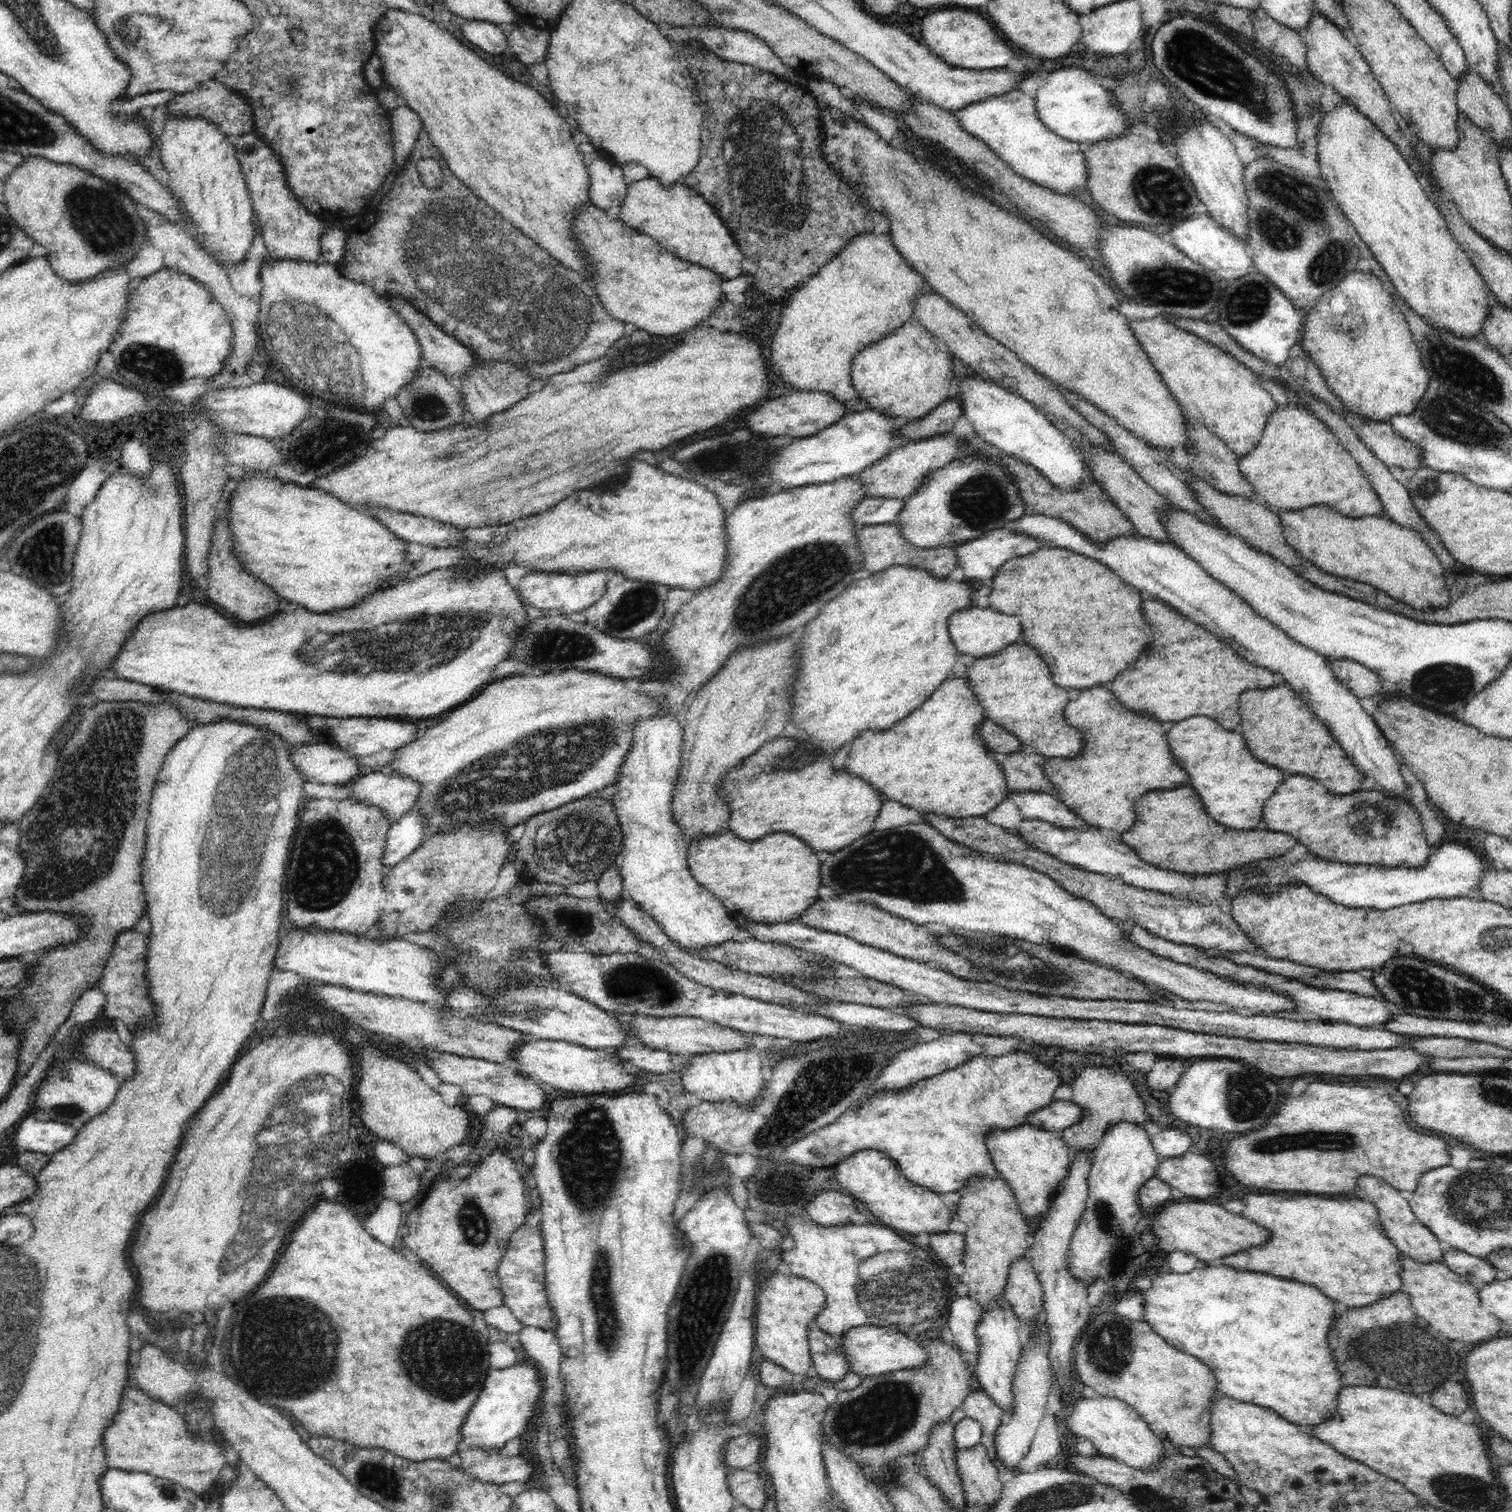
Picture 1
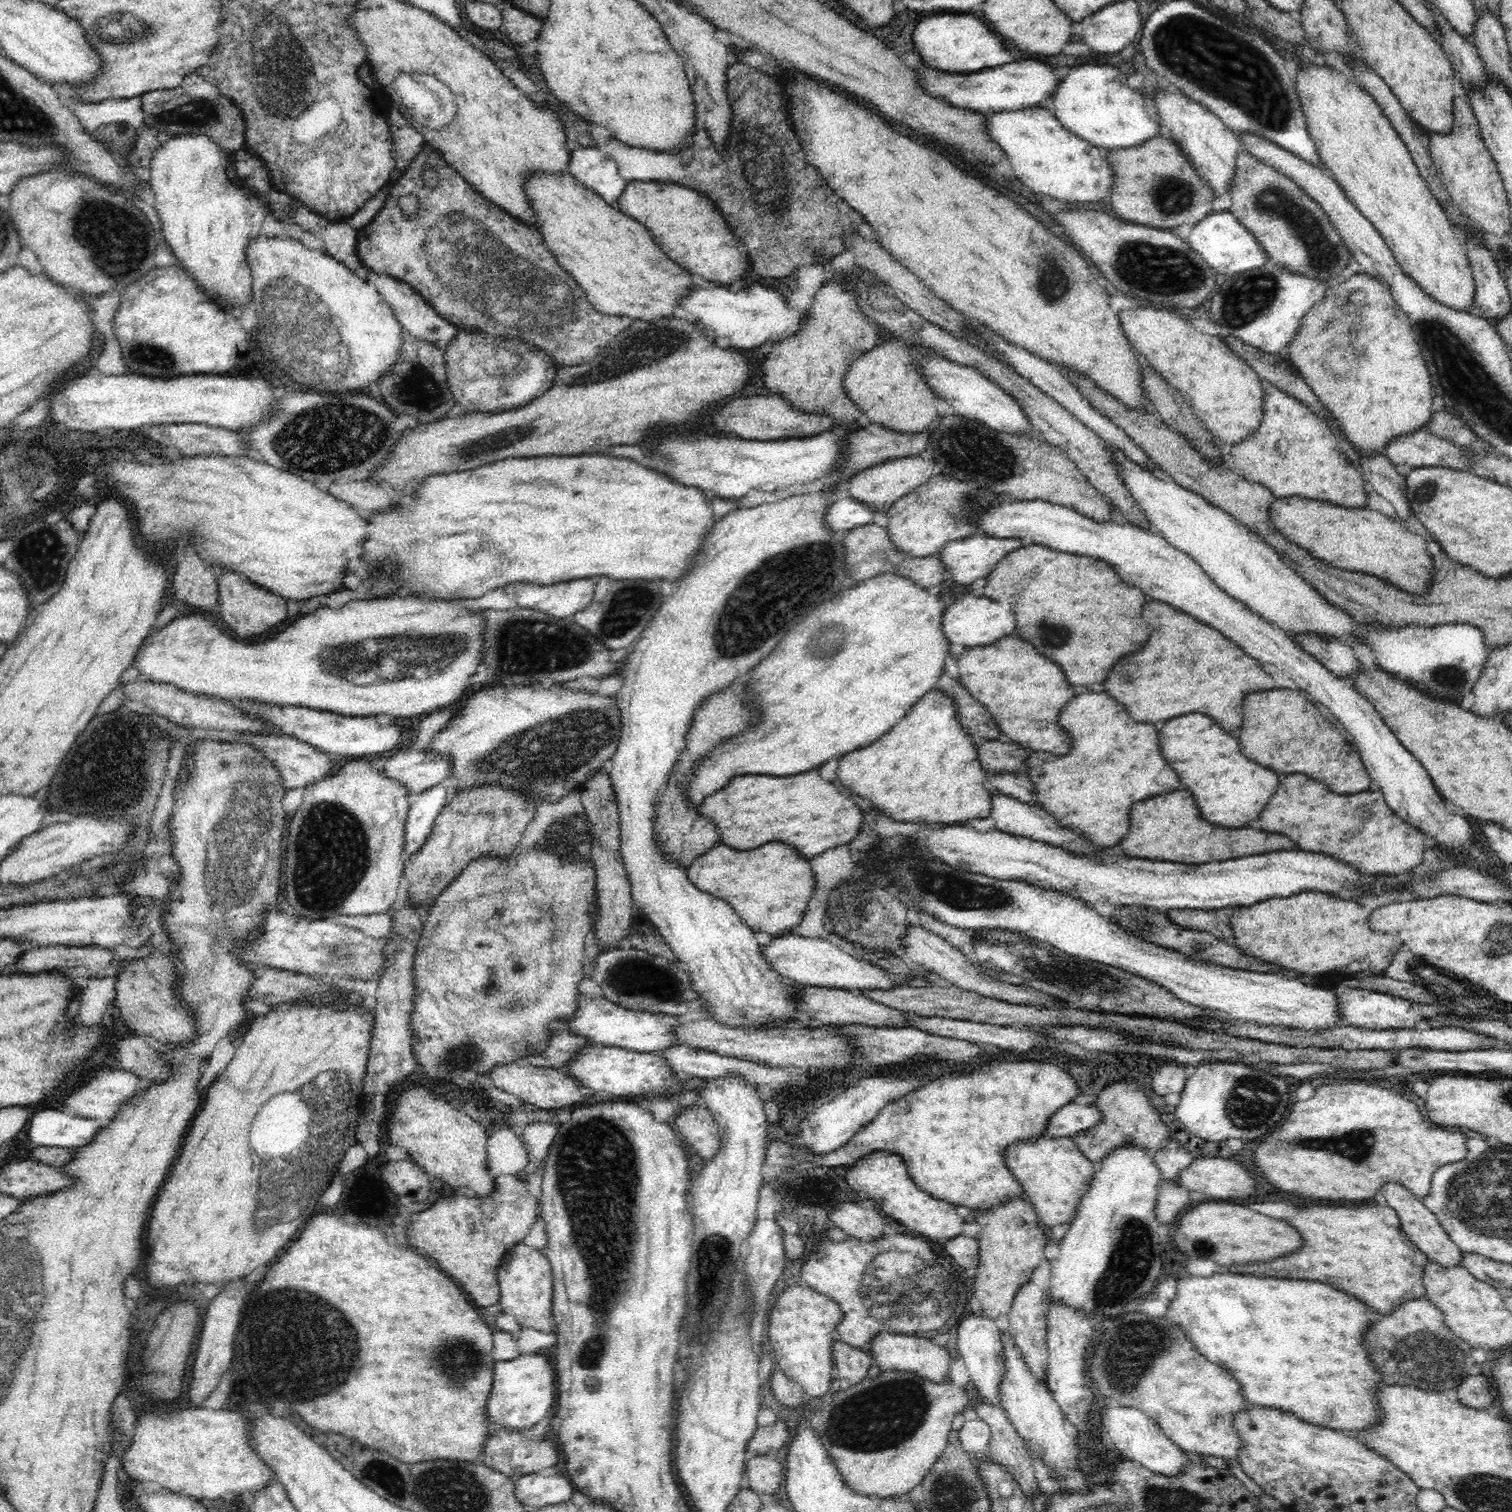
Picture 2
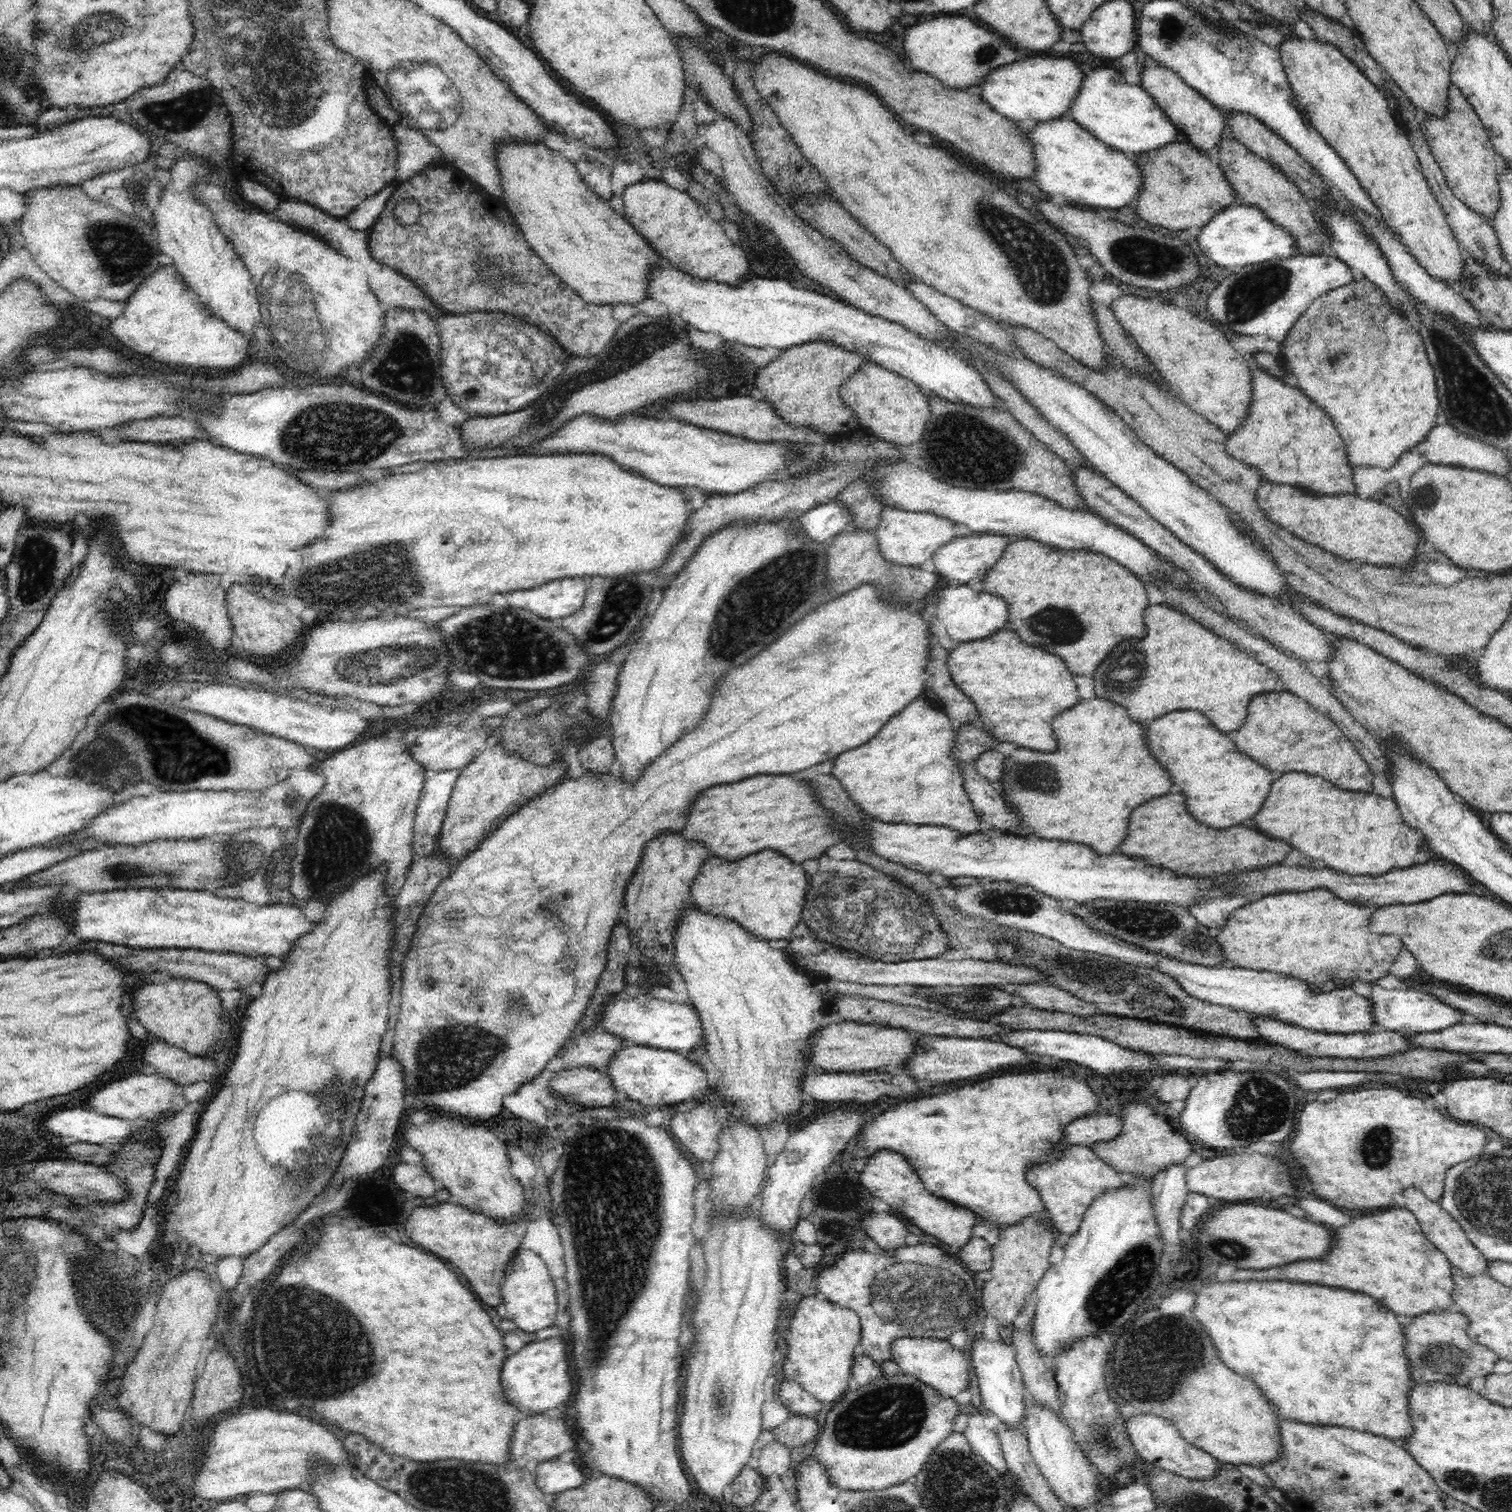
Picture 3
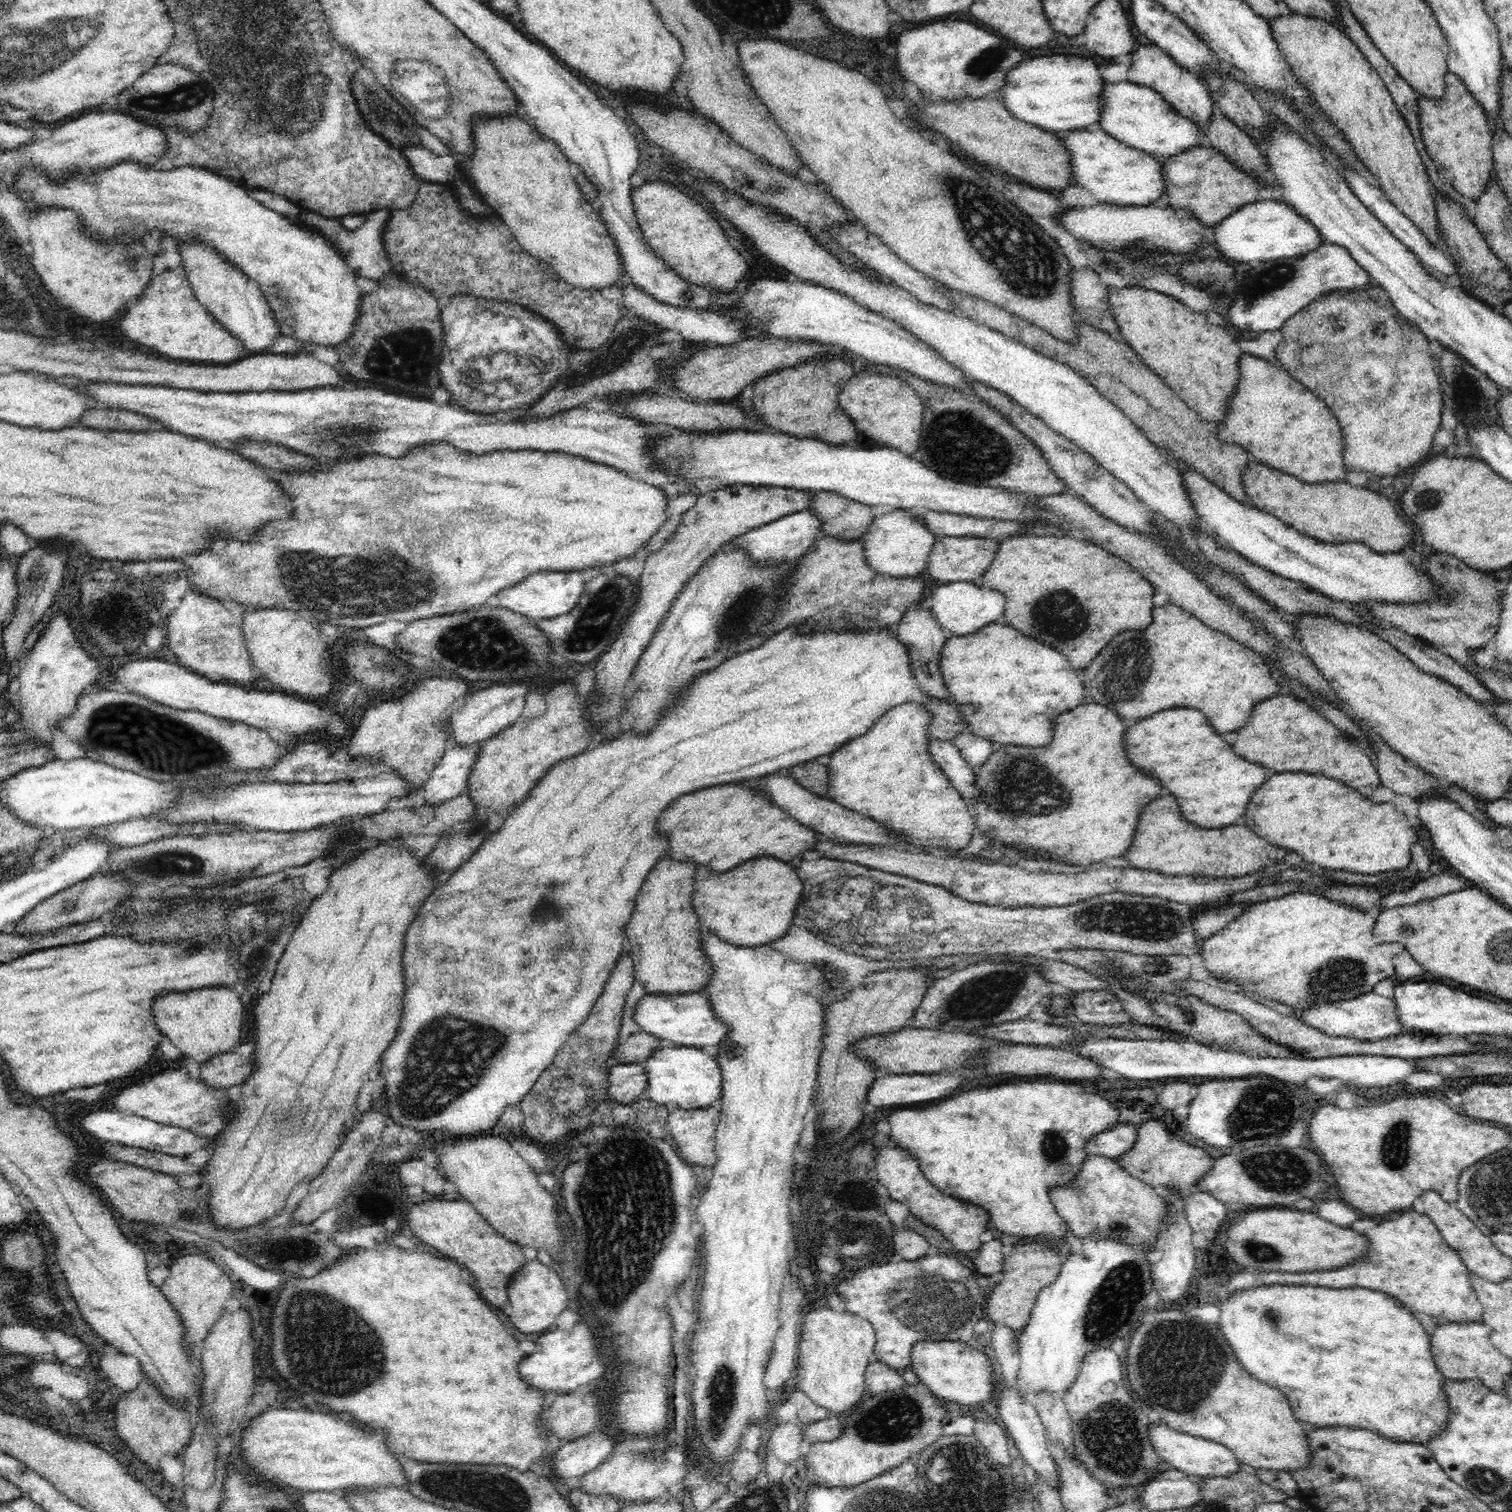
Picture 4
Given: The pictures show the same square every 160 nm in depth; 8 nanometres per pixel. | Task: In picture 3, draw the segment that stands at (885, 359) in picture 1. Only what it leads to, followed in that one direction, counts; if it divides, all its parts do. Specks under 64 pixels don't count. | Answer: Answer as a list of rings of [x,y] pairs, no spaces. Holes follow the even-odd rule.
[[[863,362],[851,378],[840,387],[840,397],[859,418],[859,424],[890,445],[917,446],[922,442],[931,416],[928,397],[920,388],[898,373],[872,362]]]

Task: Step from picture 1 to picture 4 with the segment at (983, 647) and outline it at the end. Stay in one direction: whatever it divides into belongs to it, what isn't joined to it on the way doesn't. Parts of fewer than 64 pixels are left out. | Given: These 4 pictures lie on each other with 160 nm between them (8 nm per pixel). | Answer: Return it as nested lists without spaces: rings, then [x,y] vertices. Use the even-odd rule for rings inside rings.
[[[970,582],[942,583],[932,590],[933,614],[949,635],[974,634],[981,627],[1003,621],[1004,594]]]

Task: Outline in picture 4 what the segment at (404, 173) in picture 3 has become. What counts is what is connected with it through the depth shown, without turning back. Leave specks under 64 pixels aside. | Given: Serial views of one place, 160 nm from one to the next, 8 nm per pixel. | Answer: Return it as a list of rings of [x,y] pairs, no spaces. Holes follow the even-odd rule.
[[[408,145],[402,153],[420,181],[451,184],[461,175],[459,161],[450,155],[436,155],[424,145]]]

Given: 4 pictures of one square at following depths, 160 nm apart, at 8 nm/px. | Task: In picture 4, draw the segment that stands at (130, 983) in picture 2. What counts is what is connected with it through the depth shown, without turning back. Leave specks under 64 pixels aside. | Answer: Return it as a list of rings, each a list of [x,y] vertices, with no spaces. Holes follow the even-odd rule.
[[[227,988],[192,990],[192,994],[164,994],[164,998],[156,998],[156,1006],[152,1006],[161,1034],[180,1048],[184,1057],[194,1058],[198,1063],[208,1062],[215,1054],[236,1048],[244,1020],[242,1010],[240,998]]]

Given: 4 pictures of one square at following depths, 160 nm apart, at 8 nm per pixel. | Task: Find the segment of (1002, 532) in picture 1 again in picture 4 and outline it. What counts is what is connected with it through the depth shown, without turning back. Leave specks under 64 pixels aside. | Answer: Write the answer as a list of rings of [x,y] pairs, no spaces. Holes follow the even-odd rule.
[[[937,537],[932,552],[928,556],[927,569],[930,576],[936,582],[970,582],[983,576],[986,569],[990,566],[996,550],[998,550],[996,539],[980,537]]]

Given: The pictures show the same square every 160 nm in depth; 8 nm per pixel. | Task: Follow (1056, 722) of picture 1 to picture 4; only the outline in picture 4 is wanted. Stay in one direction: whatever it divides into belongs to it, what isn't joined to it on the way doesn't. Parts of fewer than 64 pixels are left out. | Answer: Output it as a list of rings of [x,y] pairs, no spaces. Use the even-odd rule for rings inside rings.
[[[1003,621],[981,627],[974,634],[948,636],[941,651],[940,672],[952,702],[958,705],[970,733],[1003,745],[1040,747],[1052,742],[1056,718],[1084,702],[1088,696],[1082,678],[1070,668],[1064,654],[1022,636]]]

